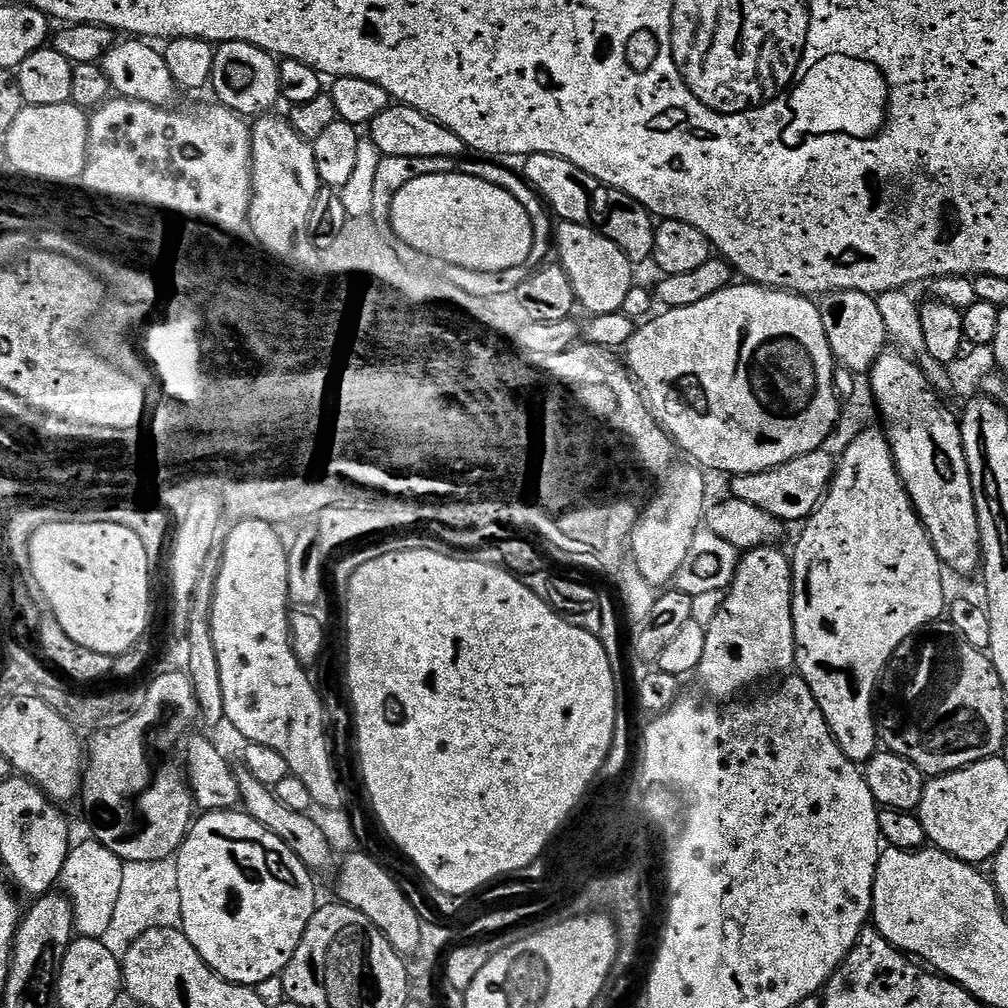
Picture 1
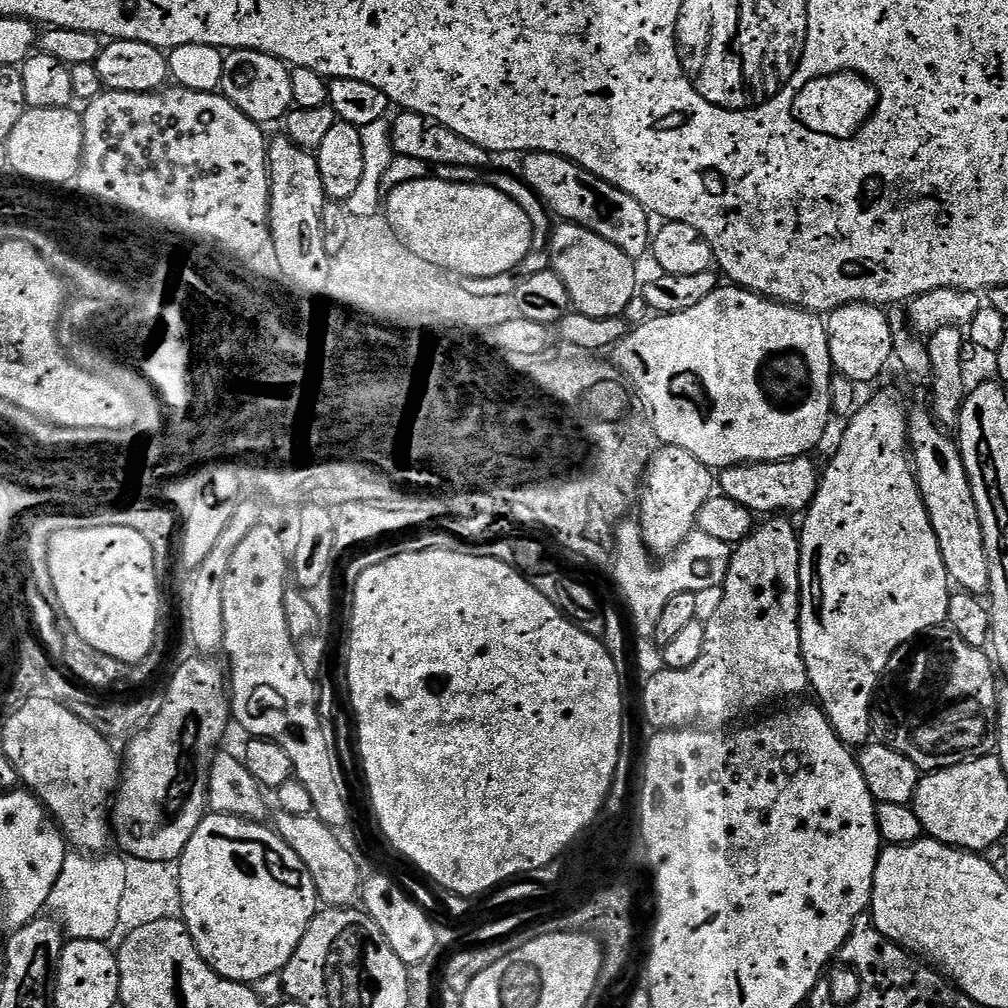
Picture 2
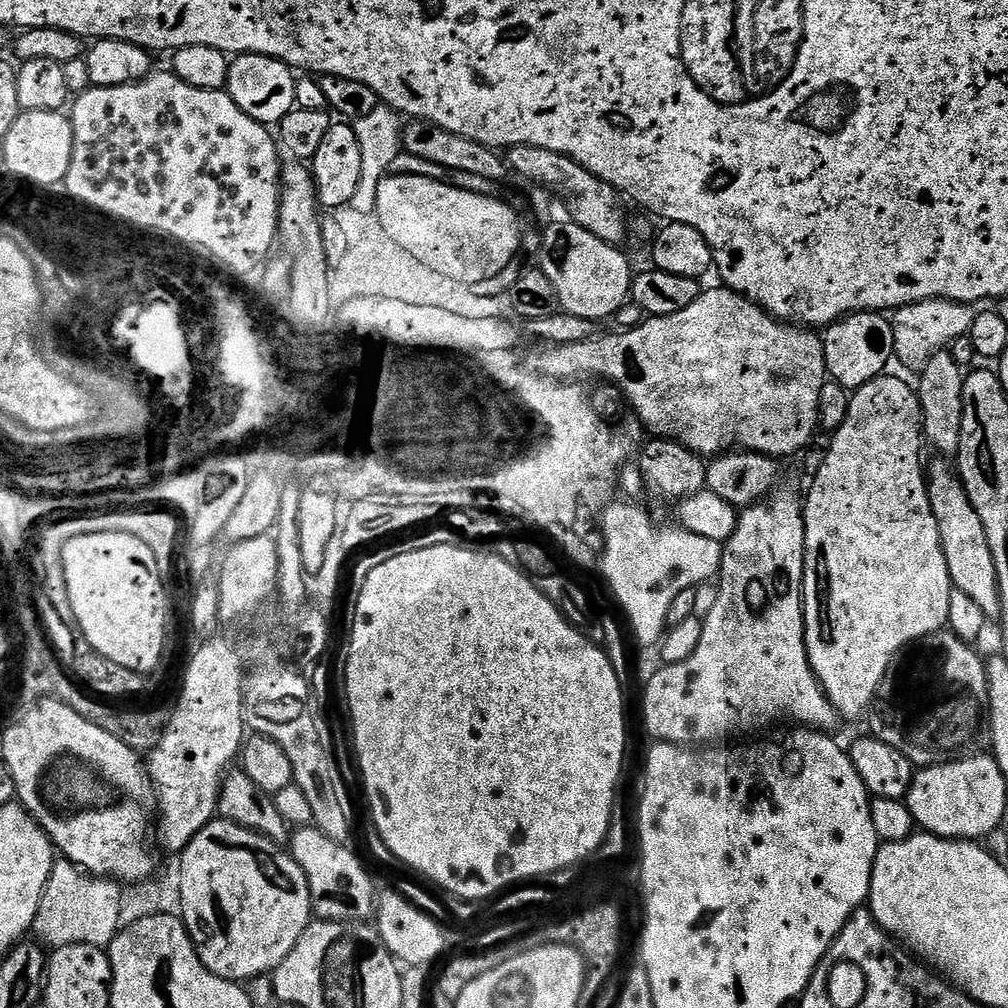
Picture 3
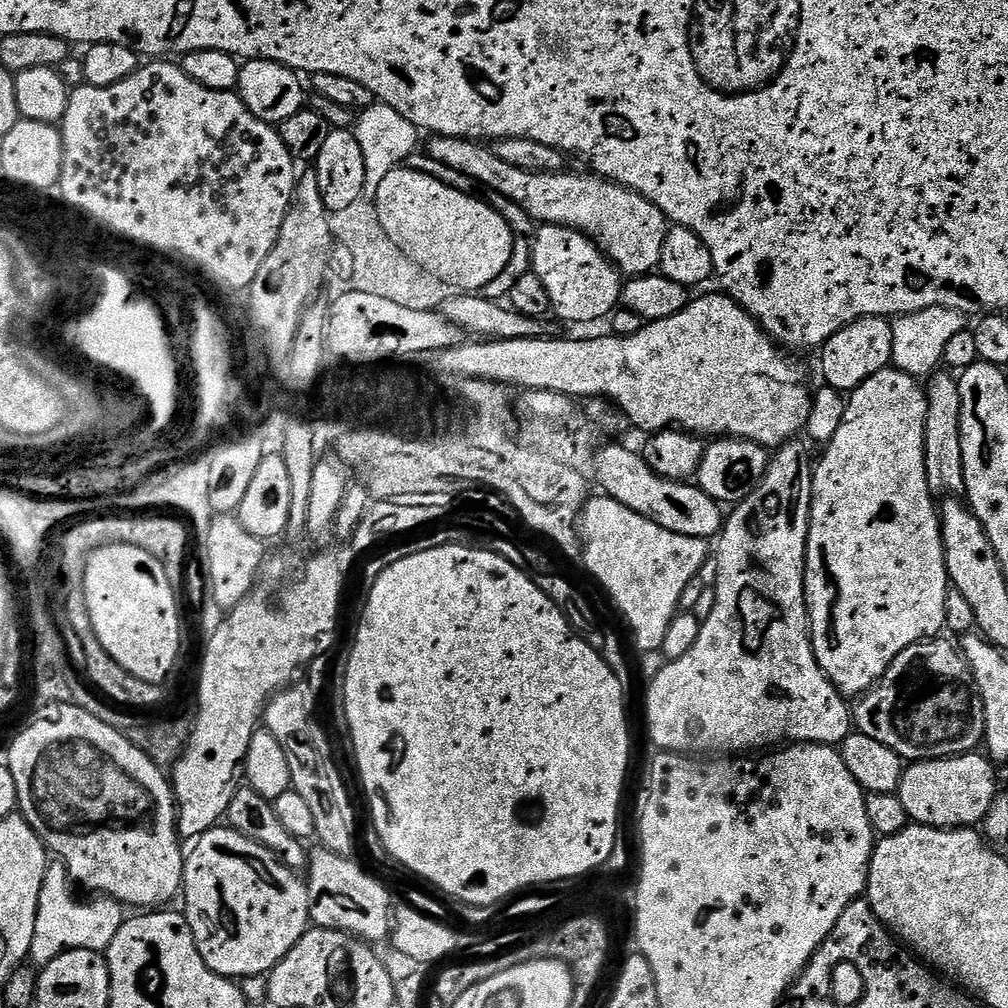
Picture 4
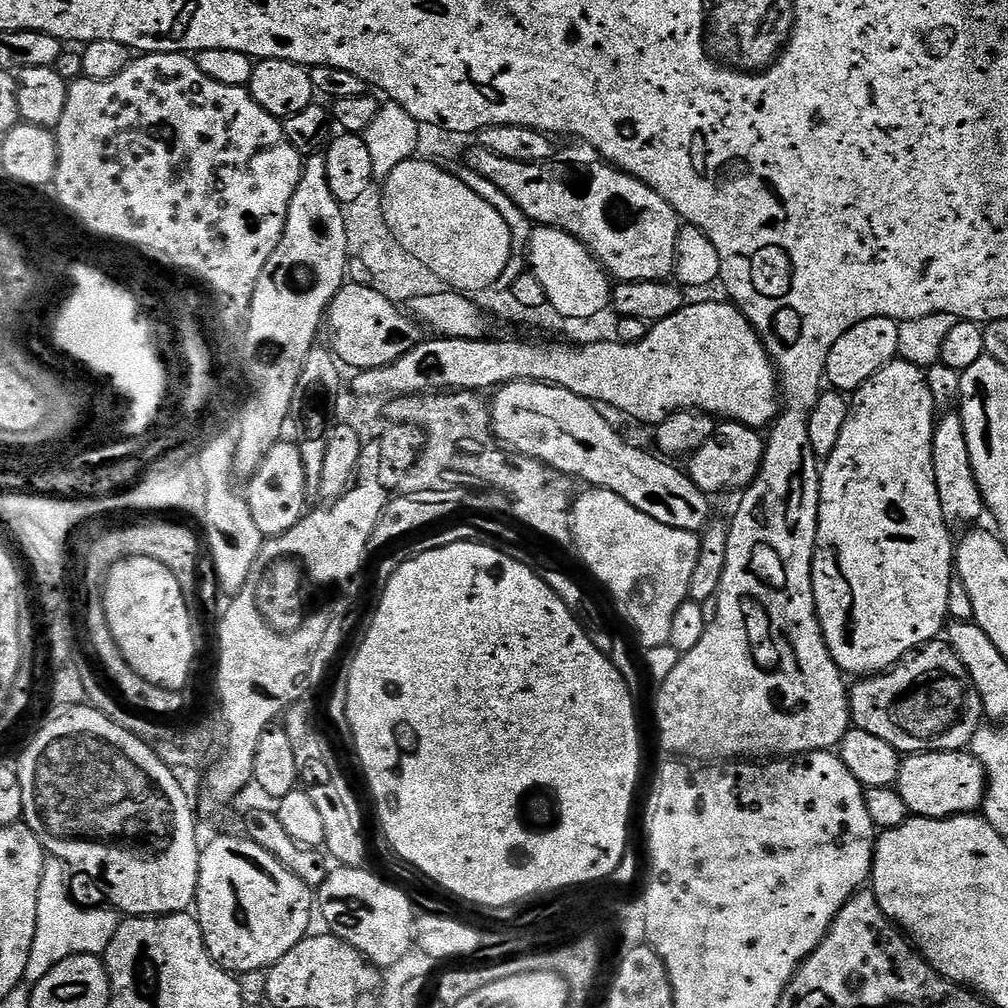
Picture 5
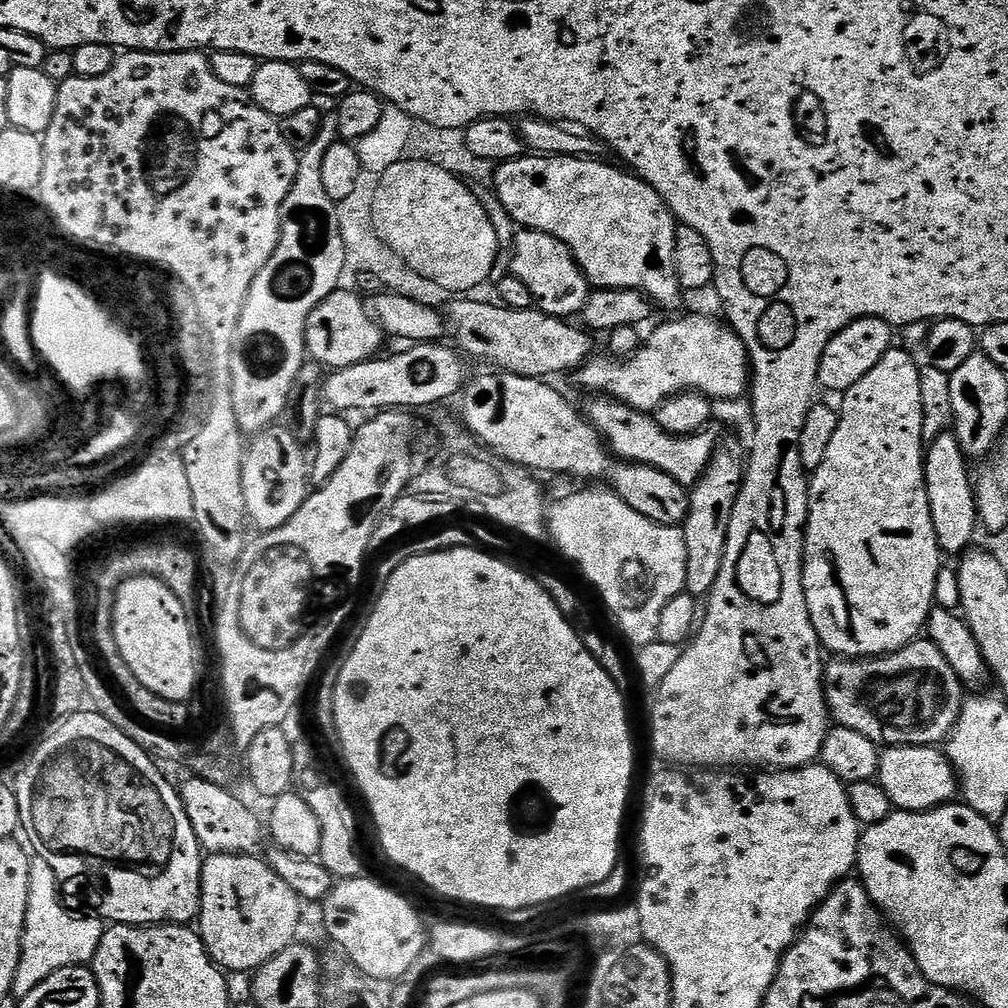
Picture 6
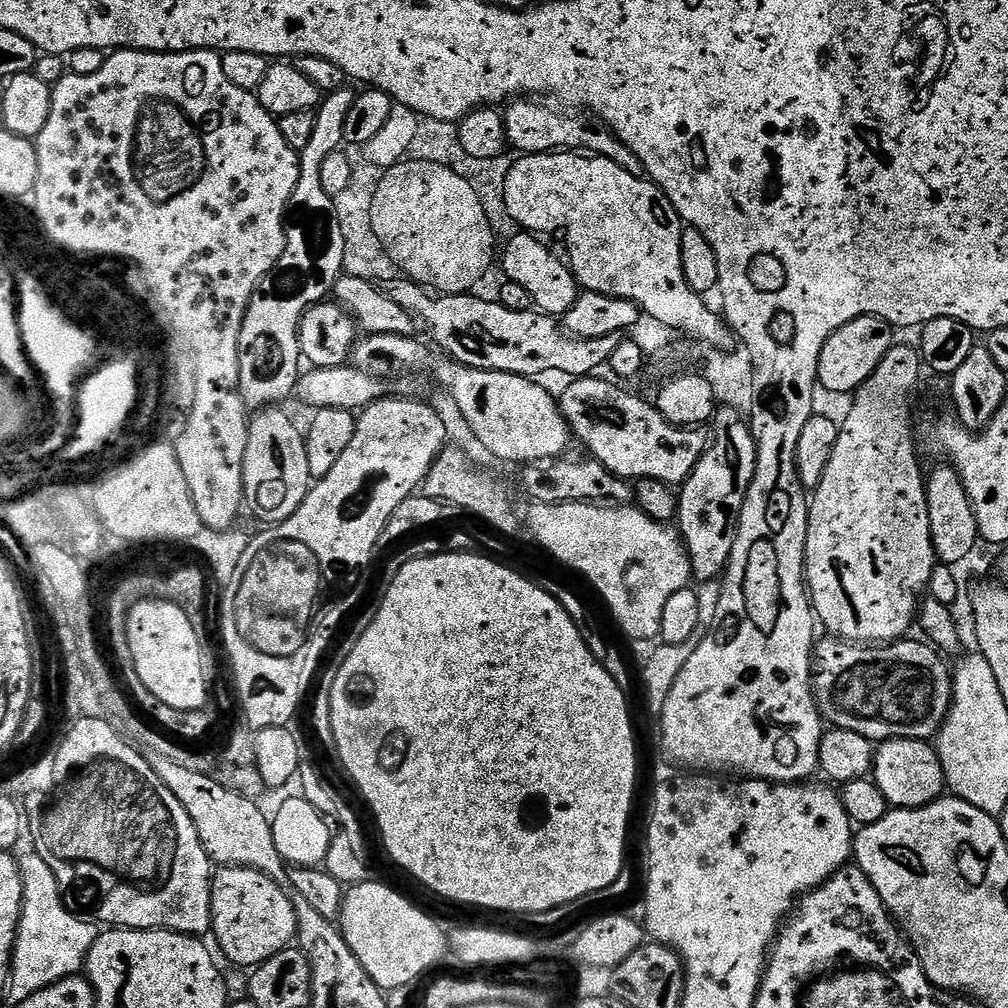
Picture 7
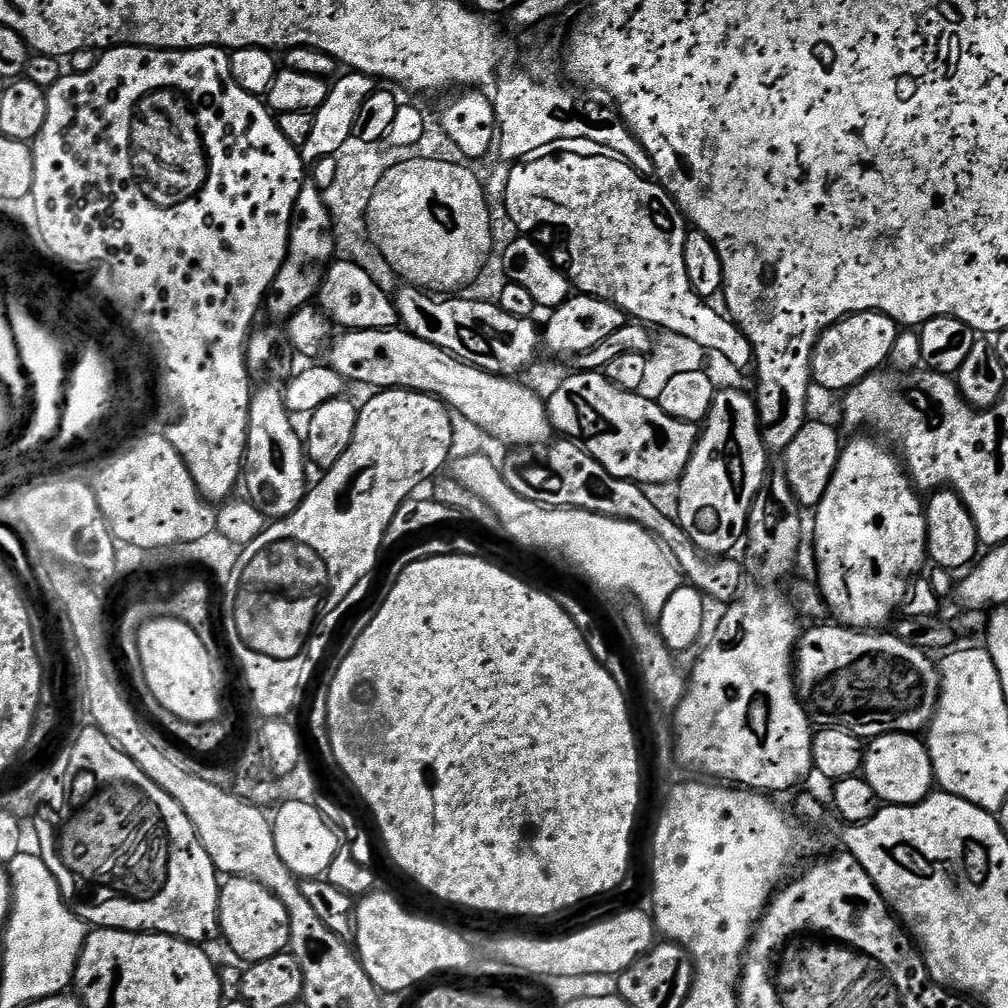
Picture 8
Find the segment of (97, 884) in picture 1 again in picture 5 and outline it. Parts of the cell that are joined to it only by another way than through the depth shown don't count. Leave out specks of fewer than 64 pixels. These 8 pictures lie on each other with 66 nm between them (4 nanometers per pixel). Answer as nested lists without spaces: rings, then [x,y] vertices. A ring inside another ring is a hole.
[[[48,856],[42,870],[42,886],[38,890],[38,926],[34,930],[34,946],[30,946],[30,962],[26,962],[23,983],[35,986],[58,962],[71,956],[103,957],[122,923],[121,917],[107,906],[79,908],[68,897],[68,880],[64,863]]]

